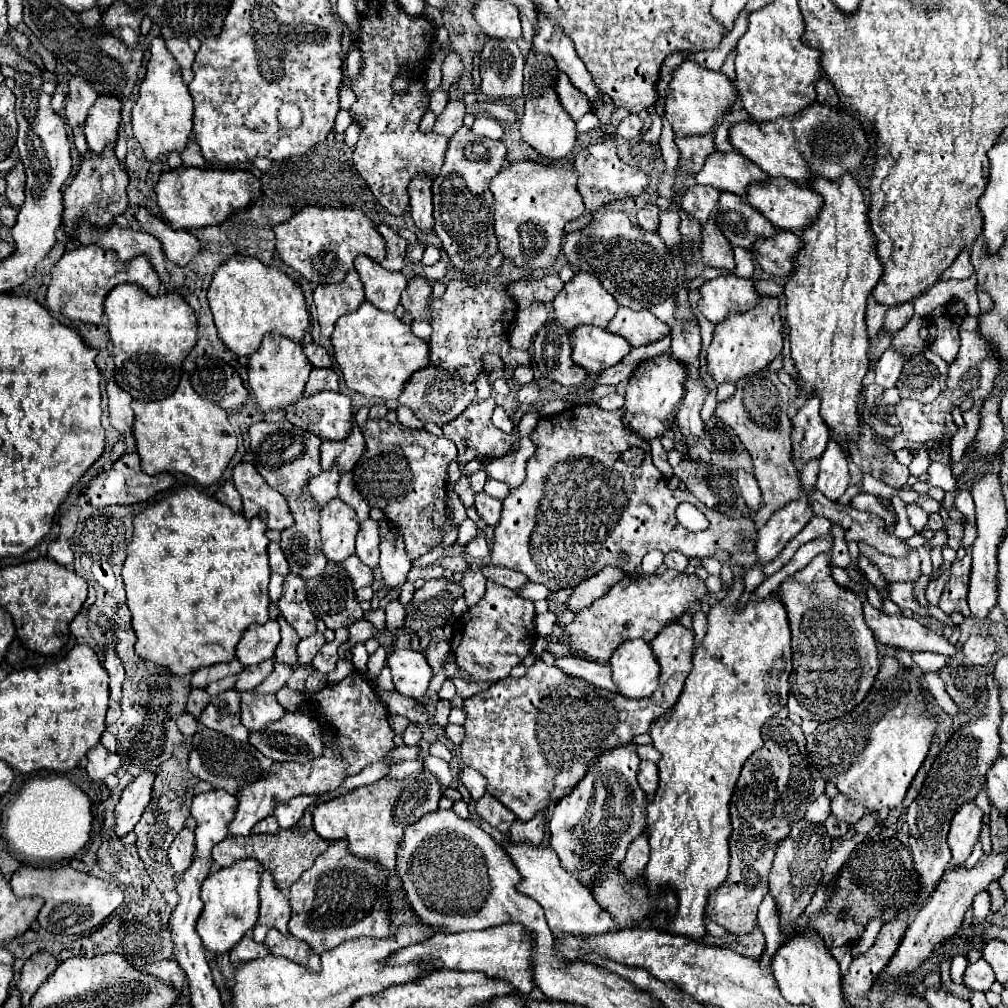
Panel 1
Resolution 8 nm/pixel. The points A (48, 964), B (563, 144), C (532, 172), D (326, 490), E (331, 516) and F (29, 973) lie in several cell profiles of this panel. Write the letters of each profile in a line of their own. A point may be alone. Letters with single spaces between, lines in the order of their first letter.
A F
B
C
D
E

